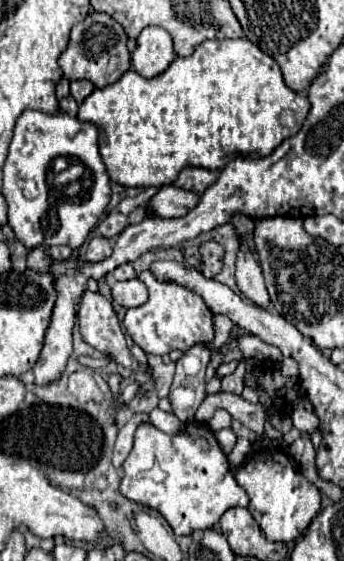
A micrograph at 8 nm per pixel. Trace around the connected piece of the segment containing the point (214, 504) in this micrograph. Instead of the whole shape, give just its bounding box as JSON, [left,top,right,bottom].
[120,421,248,535]

